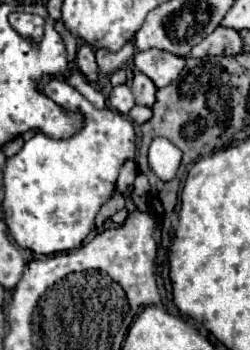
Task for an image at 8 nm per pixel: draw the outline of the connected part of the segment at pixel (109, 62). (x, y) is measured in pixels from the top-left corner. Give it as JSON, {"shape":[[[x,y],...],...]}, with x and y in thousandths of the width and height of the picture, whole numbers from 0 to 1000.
{"shape":[[[512,117],[512,123],[496,123],[496,134],[480,146],[384,140],[384,180],[416,214],[440,214],[464,197],[480,197],[528,157],[536,157],[536,129]]]}

